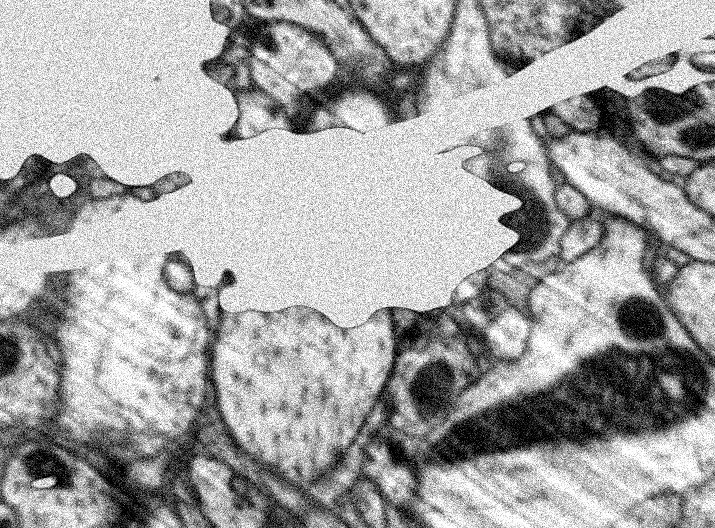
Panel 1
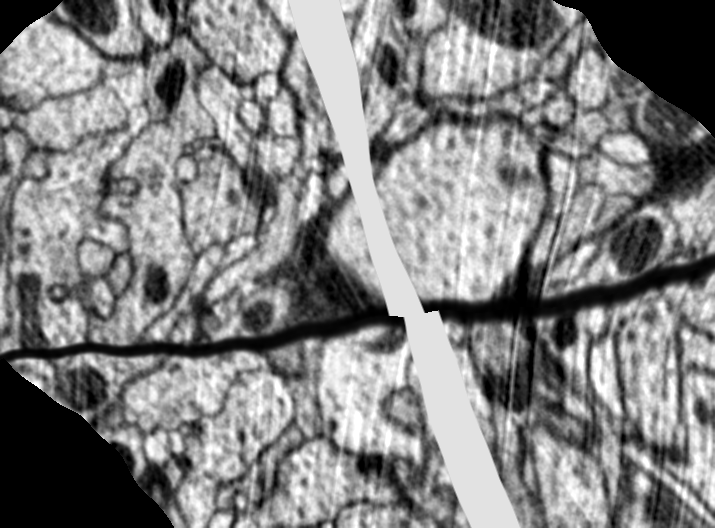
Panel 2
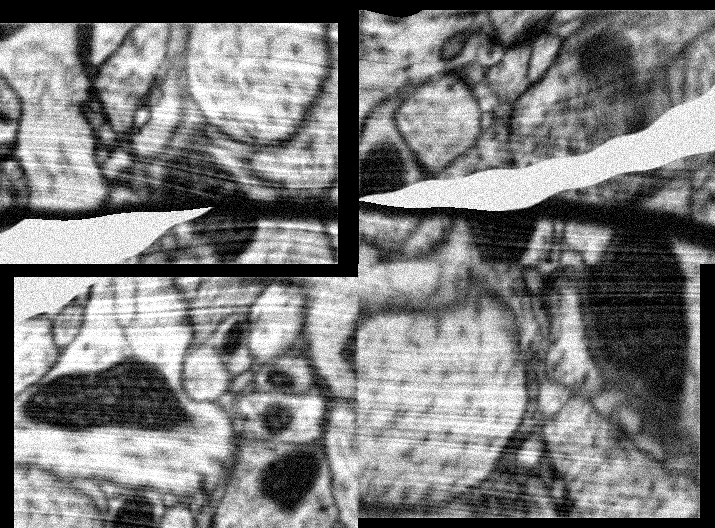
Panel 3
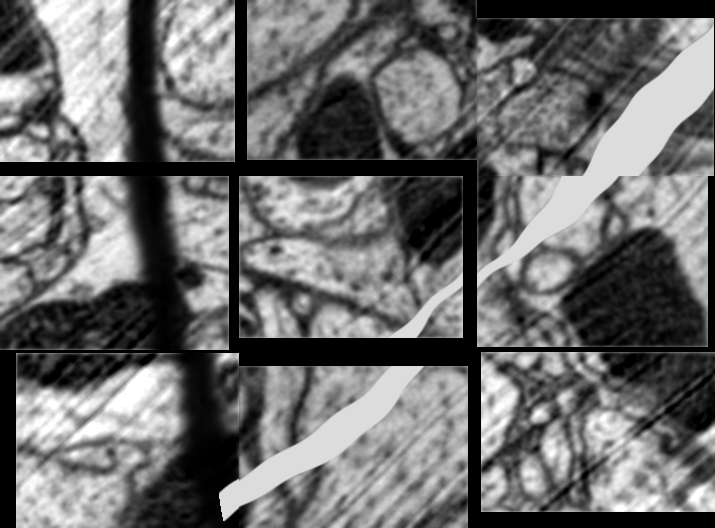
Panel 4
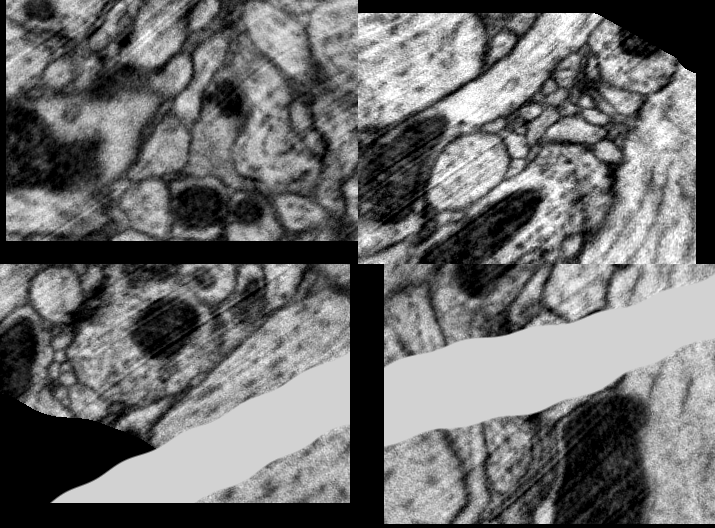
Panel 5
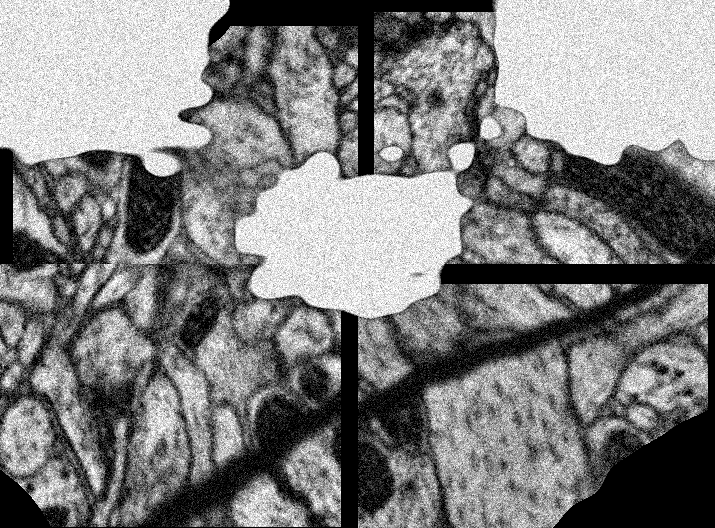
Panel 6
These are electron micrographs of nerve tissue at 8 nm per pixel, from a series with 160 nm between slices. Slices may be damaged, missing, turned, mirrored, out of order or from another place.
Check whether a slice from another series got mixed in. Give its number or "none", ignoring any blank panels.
2

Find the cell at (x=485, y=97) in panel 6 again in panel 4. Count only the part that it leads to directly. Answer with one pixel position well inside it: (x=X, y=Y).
(x=544, y=193)

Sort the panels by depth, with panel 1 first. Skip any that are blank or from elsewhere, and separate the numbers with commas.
1, 3, 4, 5, 6

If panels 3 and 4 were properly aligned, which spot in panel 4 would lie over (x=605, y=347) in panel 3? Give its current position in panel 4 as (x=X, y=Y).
(x=630, y=357)

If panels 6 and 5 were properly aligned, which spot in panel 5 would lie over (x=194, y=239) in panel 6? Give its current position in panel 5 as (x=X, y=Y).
(x=315, y=21)

